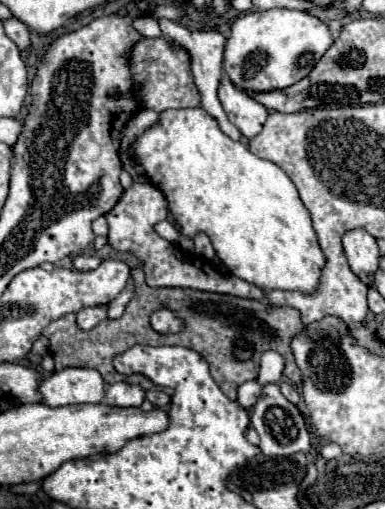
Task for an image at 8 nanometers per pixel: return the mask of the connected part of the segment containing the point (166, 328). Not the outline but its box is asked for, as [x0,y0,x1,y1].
[151,308,185,334]

